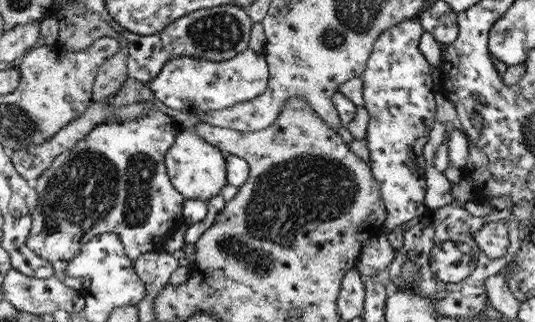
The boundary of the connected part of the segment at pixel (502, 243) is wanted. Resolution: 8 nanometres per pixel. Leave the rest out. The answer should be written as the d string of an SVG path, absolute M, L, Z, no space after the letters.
M506 219L490 222L474 232L473 239L486 257L496 259L496 257L502 257L506 253L510 243L508 224L509 221Z

